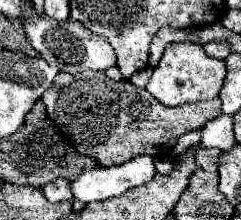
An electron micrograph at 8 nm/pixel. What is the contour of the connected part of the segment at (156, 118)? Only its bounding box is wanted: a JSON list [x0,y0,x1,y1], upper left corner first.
[42,70,222,166]

